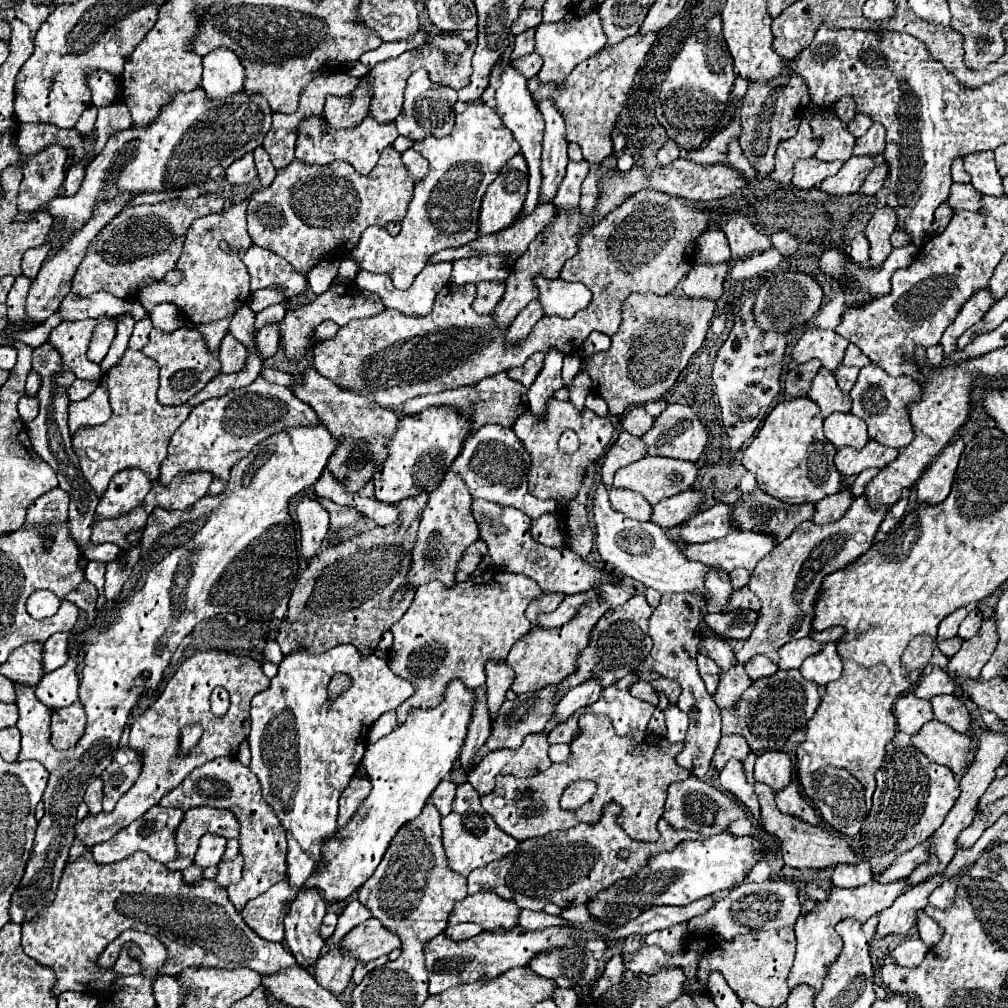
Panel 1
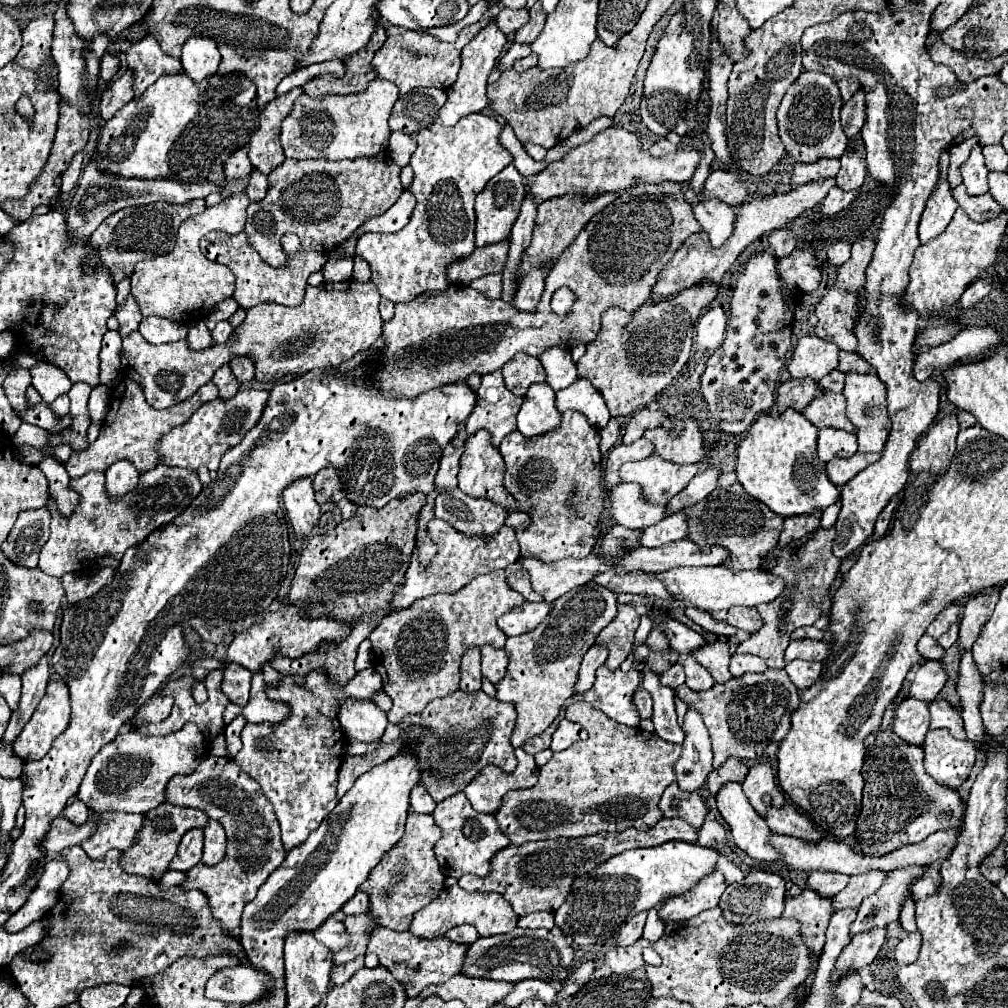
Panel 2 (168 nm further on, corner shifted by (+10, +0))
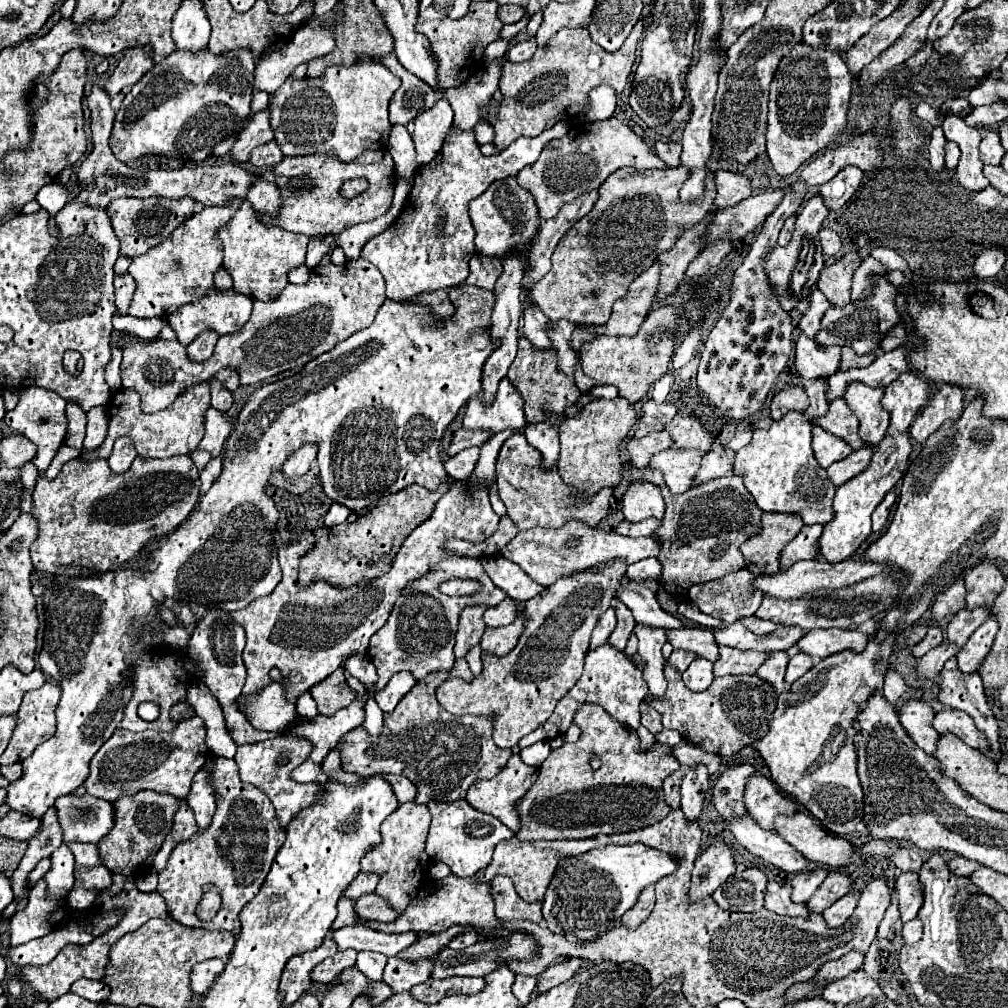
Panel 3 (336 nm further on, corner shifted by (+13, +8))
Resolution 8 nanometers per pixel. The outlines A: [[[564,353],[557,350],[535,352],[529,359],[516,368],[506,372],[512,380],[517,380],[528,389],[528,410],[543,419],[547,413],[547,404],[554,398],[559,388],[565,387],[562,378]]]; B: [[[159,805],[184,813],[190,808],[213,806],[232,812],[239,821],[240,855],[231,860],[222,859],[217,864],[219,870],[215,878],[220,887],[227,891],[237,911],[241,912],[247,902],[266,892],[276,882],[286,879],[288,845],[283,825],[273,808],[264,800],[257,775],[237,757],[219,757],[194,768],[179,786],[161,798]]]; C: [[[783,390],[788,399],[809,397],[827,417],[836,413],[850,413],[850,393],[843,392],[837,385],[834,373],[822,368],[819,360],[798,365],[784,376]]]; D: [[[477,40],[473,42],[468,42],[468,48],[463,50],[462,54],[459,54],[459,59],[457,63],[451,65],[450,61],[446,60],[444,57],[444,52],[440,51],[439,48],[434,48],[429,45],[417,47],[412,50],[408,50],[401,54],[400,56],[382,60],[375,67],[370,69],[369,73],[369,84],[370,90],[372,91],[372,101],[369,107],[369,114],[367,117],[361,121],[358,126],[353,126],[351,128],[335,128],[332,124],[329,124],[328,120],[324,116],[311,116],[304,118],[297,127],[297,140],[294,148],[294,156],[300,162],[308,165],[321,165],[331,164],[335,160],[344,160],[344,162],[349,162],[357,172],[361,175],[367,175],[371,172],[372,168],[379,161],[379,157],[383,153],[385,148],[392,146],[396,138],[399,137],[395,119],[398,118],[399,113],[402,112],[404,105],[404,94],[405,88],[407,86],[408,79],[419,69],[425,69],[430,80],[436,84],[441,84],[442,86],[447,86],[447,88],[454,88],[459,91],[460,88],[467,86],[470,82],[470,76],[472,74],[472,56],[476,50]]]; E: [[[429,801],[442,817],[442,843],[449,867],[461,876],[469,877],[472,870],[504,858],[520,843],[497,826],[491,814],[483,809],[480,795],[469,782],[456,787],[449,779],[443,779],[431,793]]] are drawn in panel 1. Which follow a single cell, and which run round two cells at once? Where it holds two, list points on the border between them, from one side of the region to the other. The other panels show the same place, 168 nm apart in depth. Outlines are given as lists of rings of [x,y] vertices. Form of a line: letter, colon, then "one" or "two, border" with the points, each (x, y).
A: two, border (546, 353), (543, 358), (542, 367), (528, 388)
B: two, border (240, 855), (243, 859), (241, 876), (238, 880), (229, 883), (225, 888)
C: two, border (821, 367), (810, 383), (808, 396)
D: two, border (368, 114), (380, 123), (393, 121)
E: two, border (456, 787), (450, 812), (442, 817)

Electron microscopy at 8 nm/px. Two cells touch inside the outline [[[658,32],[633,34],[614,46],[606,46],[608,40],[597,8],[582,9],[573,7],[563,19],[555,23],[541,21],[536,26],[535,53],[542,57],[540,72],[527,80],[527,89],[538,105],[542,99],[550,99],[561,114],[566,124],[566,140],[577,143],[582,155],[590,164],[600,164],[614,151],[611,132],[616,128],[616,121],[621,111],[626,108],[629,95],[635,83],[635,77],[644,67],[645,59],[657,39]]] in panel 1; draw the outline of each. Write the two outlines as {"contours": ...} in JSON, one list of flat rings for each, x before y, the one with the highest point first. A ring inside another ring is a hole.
{"contours":[[[573,7,563,19,555,23,541,21,536,26,535,53,542,57,543,63,537,77,543,83,562,83,577,64,595,56,603,50,608,40,597,8,582,9]],[[658,32,633,34,614,46,606,46,577,64,562,83,543,83,537,75,527,80,527,89,538,105,542,99,550,99,566,124,566,140,577,143,582,155,590,164,600,164,614,151,611,132,621,111,626,108,635,77,644,67,645,59,657,39]]]}

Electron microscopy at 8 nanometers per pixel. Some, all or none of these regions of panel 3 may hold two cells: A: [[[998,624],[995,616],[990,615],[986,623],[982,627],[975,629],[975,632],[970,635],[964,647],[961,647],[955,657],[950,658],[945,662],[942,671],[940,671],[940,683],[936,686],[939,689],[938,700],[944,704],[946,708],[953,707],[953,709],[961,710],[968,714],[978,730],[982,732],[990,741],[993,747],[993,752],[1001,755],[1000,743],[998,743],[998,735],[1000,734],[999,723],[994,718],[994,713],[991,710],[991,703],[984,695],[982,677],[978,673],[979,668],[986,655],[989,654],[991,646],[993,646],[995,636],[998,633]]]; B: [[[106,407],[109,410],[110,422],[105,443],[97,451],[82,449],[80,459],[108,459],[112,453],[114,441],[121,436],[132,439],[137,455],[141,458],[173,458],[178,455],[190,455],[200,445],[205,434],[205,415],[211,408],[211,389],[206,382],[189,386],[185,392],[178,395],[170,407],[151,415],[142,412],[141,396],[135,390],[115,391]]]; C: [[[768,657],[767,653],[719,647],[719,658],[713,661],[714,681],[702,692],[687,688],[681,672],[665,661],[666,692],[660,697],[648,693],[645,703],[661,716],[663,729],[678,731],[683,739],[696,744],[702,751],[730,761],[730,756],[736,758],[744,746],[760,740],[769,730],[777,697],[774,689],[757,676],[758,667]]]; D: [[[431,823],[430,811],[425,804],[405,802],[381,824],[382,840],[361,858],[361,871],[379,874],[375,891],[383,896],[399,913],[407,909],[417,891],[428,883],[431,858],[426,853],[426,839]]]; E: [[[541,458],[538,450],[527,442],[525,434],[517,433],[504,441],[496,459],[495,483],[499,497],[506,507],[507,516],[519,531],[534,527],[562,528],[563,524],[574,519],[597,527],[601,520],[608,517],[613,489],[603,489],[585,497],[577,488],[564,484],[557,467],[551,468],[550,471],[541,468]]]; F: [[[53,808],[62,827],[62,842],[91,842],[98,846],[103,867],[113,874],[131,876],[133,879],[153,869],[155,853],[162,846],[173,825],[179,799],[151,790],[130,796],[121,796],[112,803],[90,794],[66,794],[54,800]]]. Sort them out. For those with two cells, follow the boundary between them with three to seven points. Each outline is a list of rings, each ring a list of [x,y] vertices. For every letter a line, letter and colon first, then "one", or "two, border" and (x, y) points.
A: two, border (956, 657), (956, 665), (960, 670), (965, 672), (975, 670), (977, 672)
B: one
C: two, border (756, 675), (729, 674), (715, 677)
D: one
E: one
F: two, border (111, 803), (113, 807), (113, 824), (97, 842), (97, 845)

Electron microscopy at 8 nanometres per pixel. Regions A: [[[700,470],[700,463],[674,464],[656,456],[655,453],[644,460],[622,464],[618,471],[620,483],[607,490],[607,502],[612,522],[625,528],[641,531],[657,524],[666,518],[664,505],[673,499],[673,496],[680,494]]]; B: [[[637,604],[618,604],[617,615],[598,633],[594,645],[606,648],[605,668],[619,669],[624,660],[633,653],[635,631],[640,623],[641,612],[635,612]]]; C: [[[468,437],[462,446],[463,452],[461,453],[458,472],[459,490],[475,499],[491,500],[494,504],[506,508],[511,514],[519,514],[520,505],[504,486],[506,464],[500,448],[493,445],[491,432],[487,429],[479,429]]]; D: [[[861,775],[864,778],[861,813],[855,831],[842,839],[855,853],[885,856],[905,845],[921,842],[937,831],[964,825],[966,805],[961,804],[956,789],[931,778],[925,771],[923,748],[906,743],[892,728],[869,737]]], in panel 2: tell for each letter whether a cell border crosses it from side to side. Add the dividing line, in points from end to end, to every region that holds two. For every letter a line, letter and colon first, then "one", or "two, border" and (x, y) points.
A: two, border (620, 483), (634, 482), (640, 488), (642, 497), (646, 501), (663, 505)
B: one
C: one
D: one

